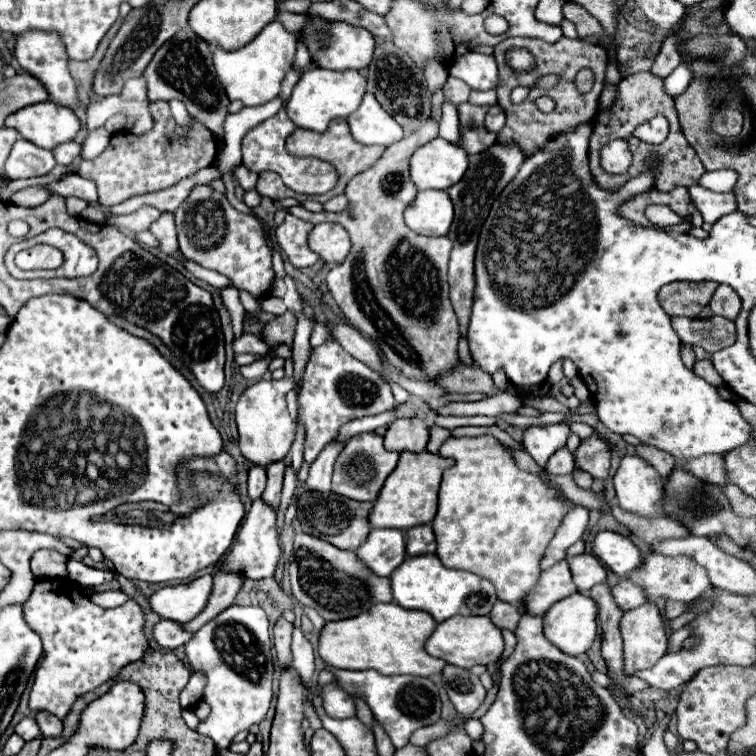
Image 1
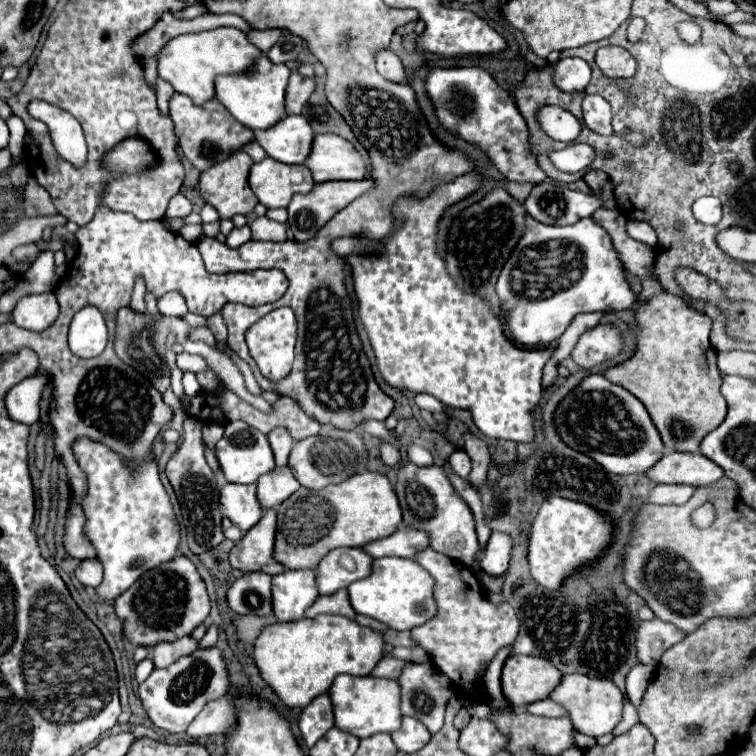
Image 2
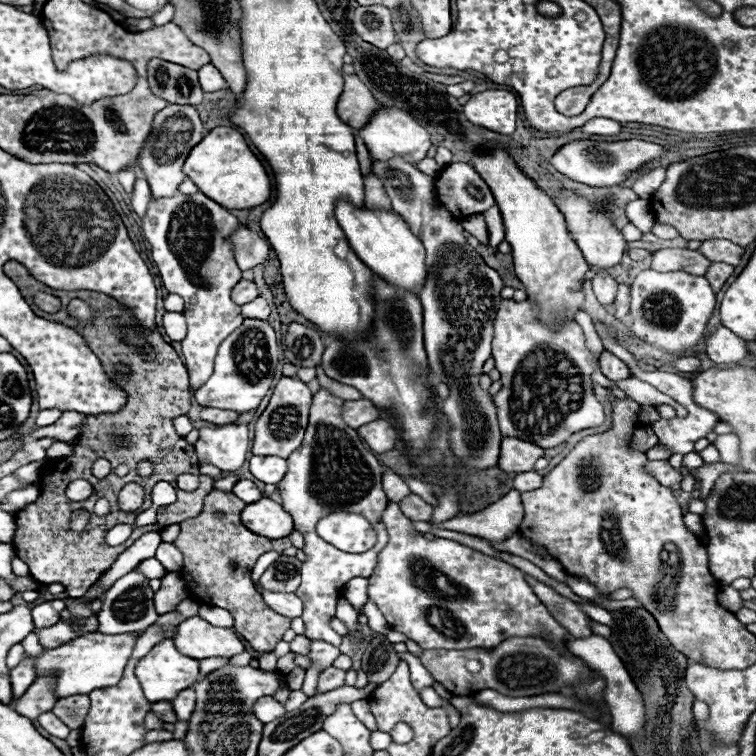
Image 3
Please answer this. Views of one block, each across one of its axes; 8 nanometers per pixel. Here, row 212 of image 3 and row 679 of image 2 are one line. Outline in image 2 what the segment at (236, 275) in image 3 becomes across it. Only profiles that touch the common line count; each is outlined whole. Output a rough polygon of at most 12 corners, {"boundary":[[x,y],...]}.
{"boundary":[[222,650],[154,668],[138,696],[156,728],[182,734],[230,690]]}

